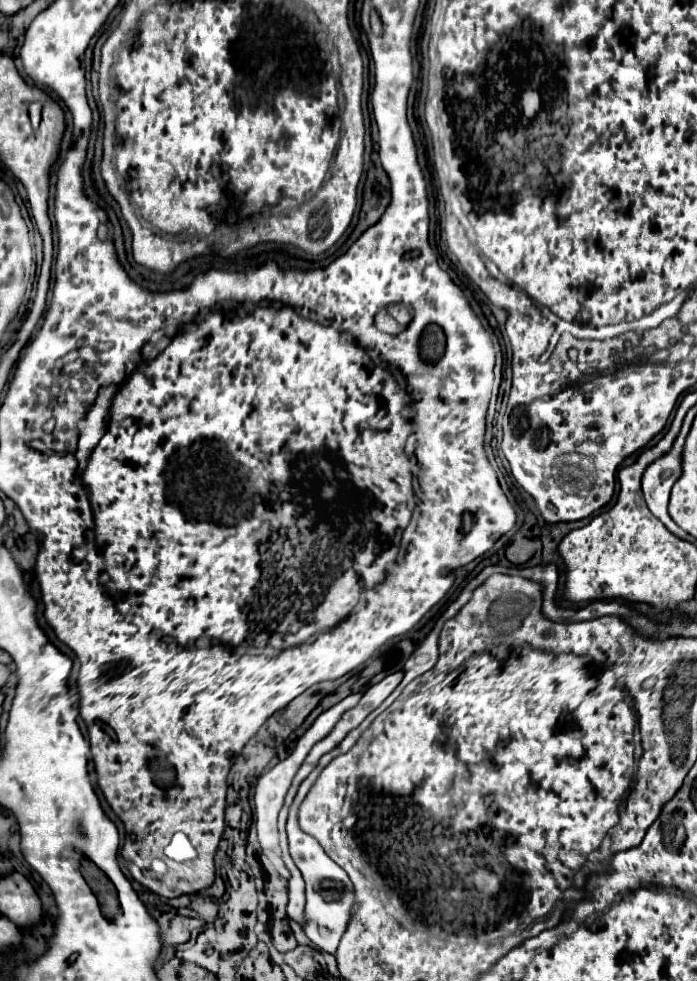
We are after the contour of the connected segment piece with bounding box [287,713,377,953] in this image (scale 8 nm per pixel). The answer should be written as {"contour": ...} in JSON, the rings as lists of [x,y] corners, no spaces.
{"contour":[[[371,713],[357,729],[353,729],[333,751],[325,753],[321,757],[321,761],[317,763],[317,767],[313,769],[313,773],[301,783],[297,795],[295,795],[295,801],[289,809],[289,819],[287,819],[287,835],[289,835],[289,851],[291,851],[291,857],[295,861],[295,865],[299,867],[303,879],[305,879],[305,885],[307,885],[307,907],[305,907],[305,935],[323,951],[327,953],[335,953],[337,951],[337,945],[339,945],[339,939],[343,935],[343,931],[347,929],[347,923],[351,921],[351,911],[355,907],[355,889],[353,889],[353,883],[349,879],[349,875],[323,851],[323,847],[317,843],[317,839],[313,839],[311,835],[303,833],[299,823],[297,823],[297,809],[301,805],[301,801],[305,799],[305,795],[309,793],[311,785],[315,783],[315,779],[319,777],[319,773],[329,765],[329,761],[333,761],[335,757],[347,753],[355,741],[359,739],[359,735],[373,723],[377,715]]]}

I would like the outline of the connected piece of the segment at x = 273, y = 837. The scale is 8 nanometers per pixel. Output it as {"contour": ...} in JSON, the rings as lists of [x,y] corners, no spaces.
{"contour":[[[353,693],[353,695],[345,697],[343,701],[339,701],[337,705],[333,705],[331,709],[327,709],[325,713],[321,713],[321,715],[315,719],[315,723],[305,731],[305,735],[297,741],[297,745],[295,745],[295,749],[289,753],[289,757],[283,759],[283,761],[279,761],[275,767],[271,767],[265,775],[259,777],[259,781],[257,781],[257,785],[255,785],[253,801],[255,801],[255,817],[257,817],[257,835],[259,835],[259,843],[261,843],[263,849],[271,849],[271,851],[275,851],[275,853],[281,853],[281,851],[279,851],[279,833],[277,833],[277,815],[279,815],[279,809],[283,807],[285,793],[289,791],[295,773],[299,771],[301,763],[303,763],[305,757],[309,755],[311,747],[313,747],[317,741],[321,741],[321,739],[335,727],[335,723],[341,719],[341,715],[343,715],[345,711],[349,711],[351,707],[355,707],[355,705],[361,701],[361,697],[363,697],[363,693]]]}

